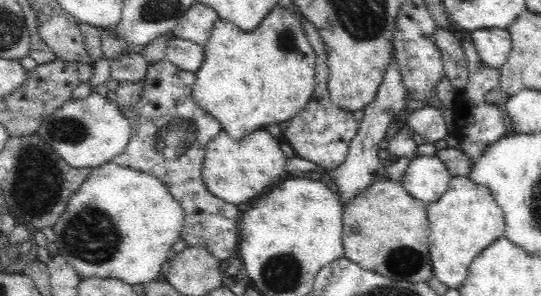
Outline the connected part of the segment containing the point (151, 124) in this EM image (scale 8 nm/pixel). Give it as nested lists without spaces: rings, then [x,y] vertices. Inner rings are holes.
[[[166,58],[150,64],[146,77],[142,80],[142,89],[138,101],[126,109],[120,109],[121,114],[129,121],[131,134],[125,150],[110,161],[119,166],[132,167],[133,170],[147,171],[159,178],[183,209],[184,219],[180,237],[185,241],[187,247],[208,248],[215,259],[225,263],[235,256],[235,248],[238,248],[240,216],[237,212],[237,206],[233,206],[233,203],[225,202],[211,194],[201,178],[200,172],[206,155],[206,146],[214,135],[222,131],[222,128],[220,123],[208,111],[203,110],[192,97],[194,82],[194,73],[179,70]]]

